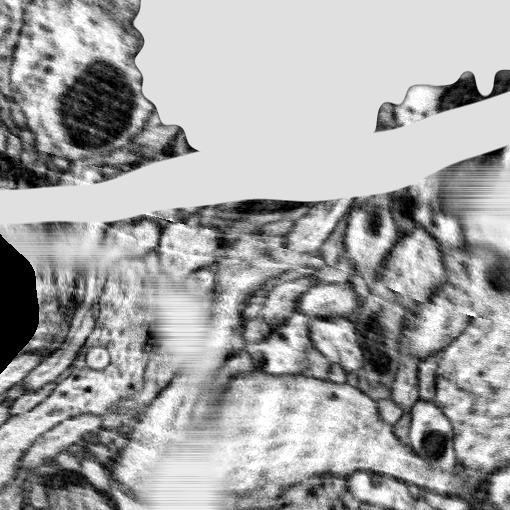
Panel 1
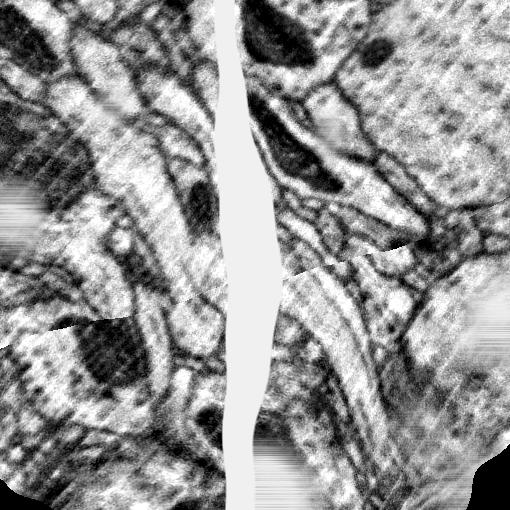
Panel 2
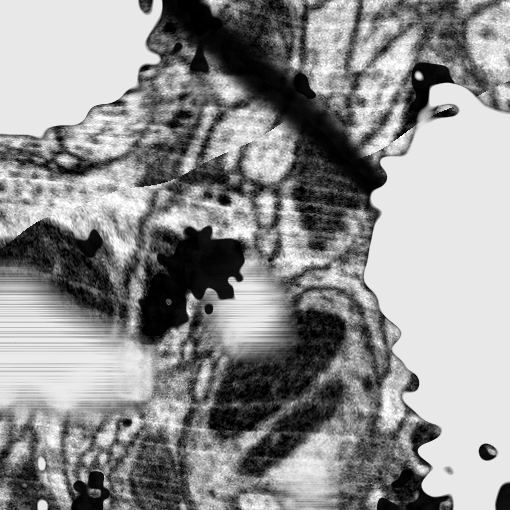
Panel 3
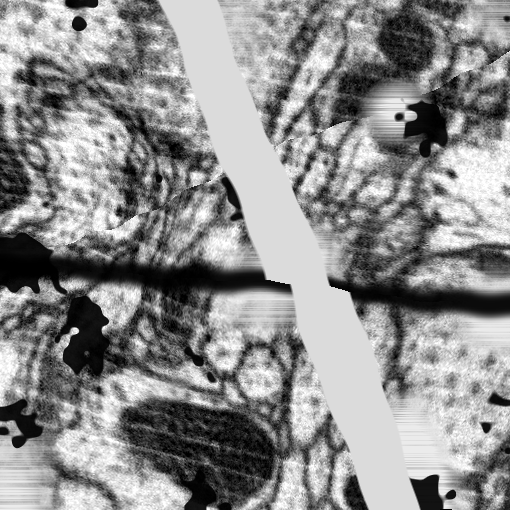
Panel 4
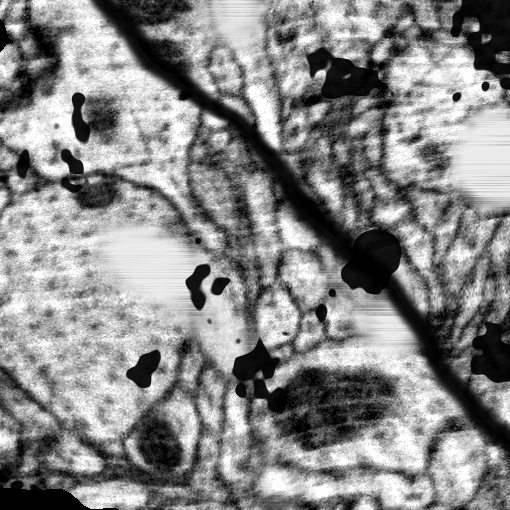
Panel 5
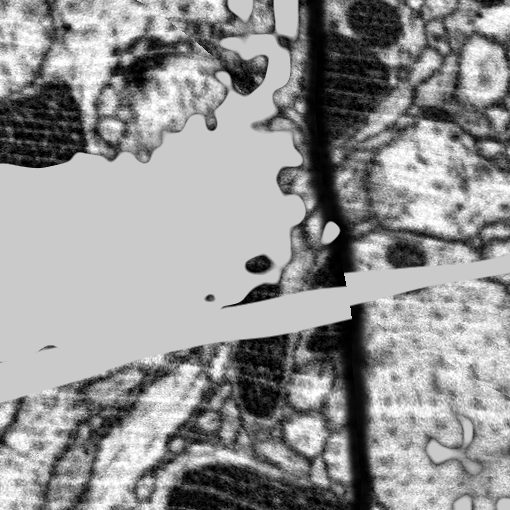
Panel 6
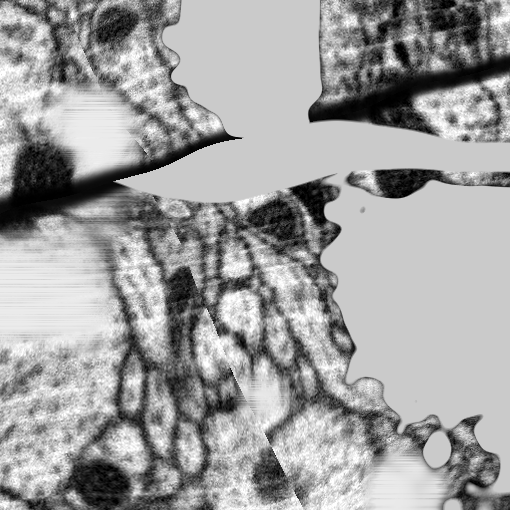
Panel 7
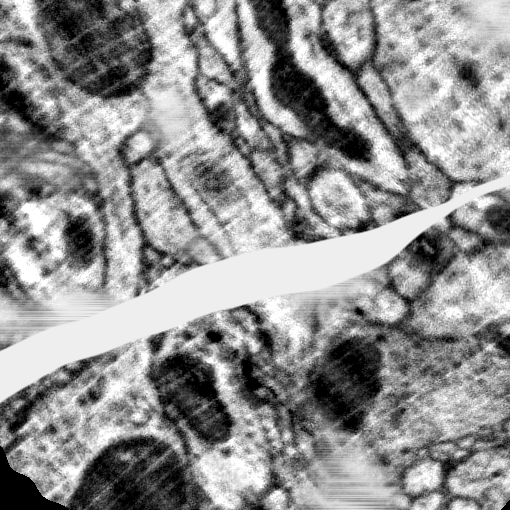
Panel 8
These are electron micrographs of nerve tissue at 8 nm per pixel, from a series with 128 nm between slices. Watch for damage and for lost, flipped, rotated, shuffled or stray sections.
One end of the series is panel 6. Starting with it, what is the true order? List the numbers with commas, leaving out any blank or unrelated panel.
6, 4, 5, 7, 1, 2, 8, 3

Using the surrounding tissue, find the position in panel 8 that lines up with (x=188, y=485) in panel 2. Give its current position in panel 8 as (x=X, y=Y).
(x=132, y=434)

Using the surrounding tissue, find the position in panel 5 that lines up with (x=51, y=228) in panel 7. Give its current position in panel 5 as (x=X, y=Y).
(x=117, y=195)

